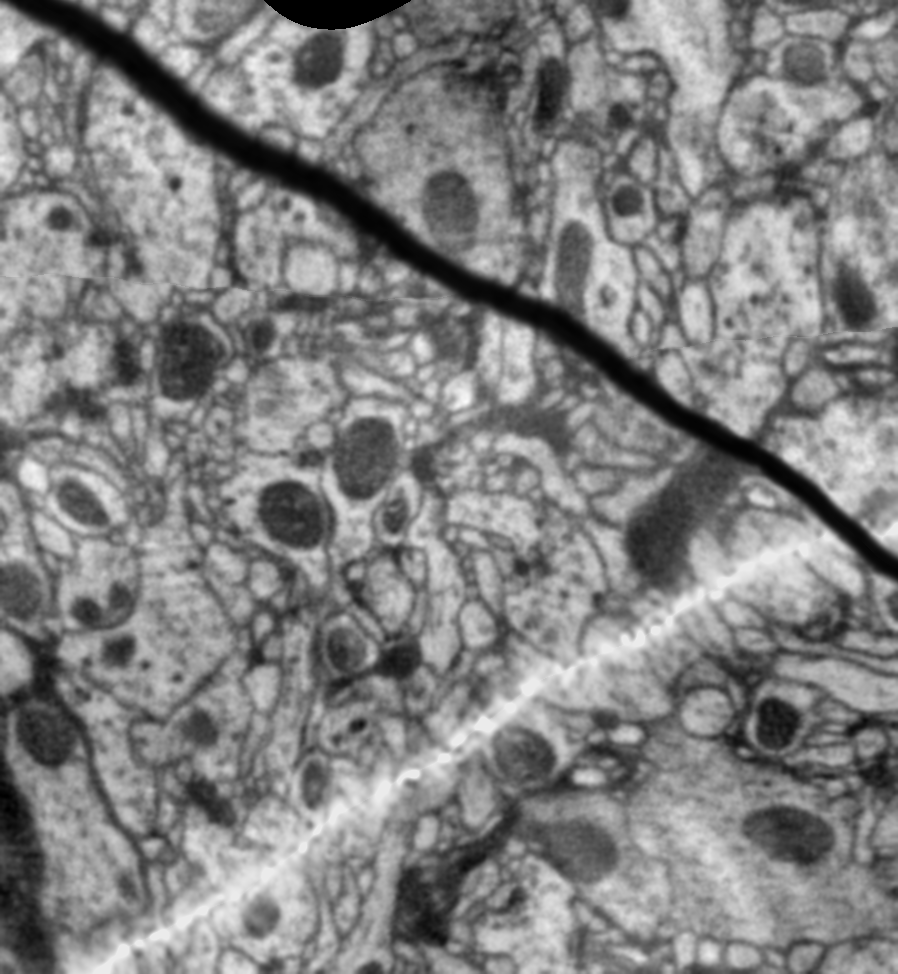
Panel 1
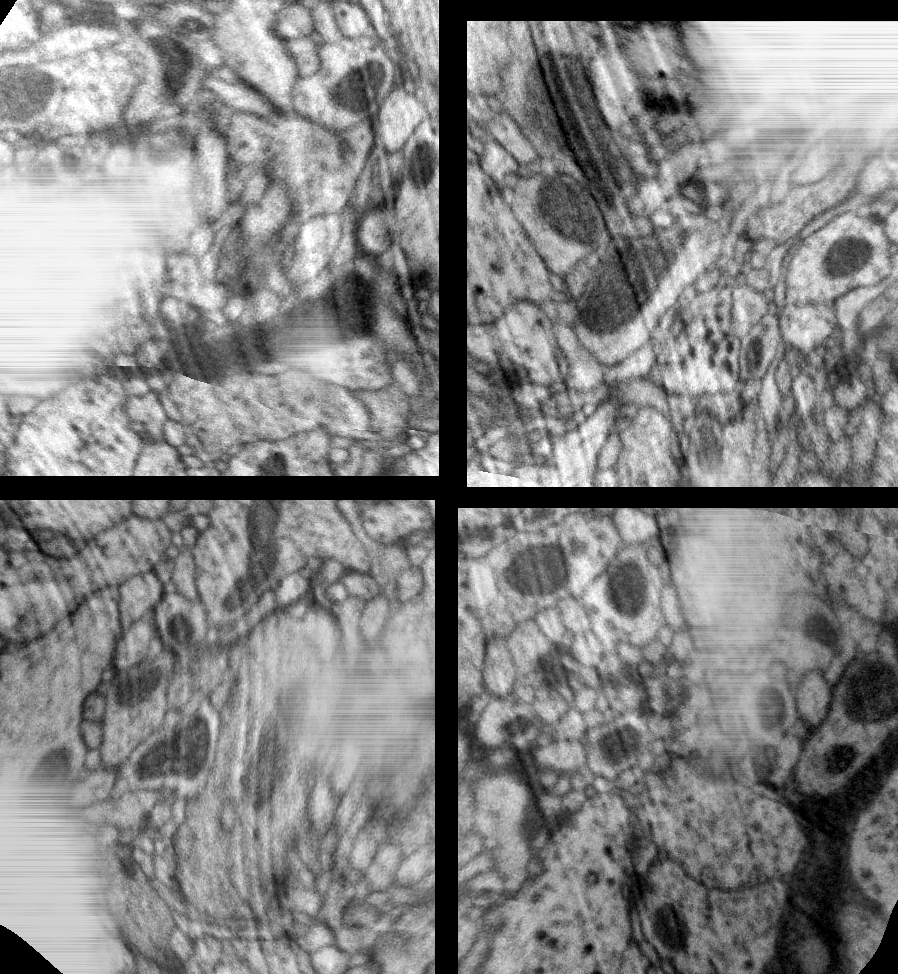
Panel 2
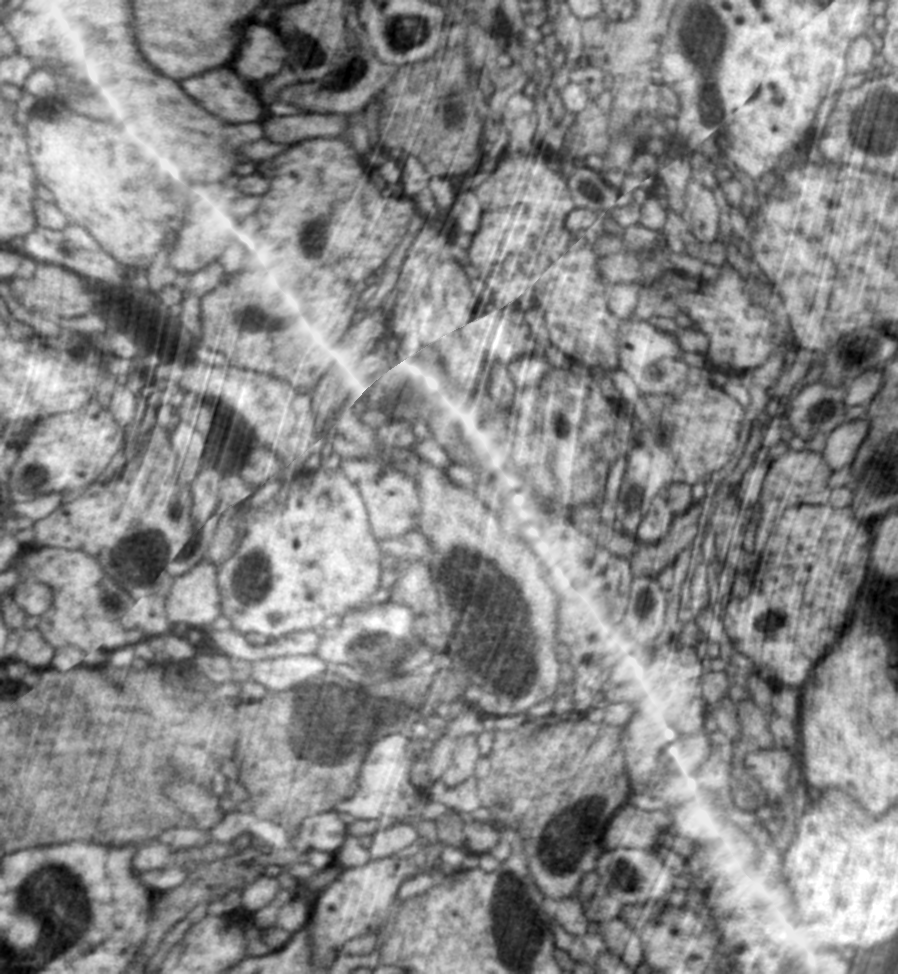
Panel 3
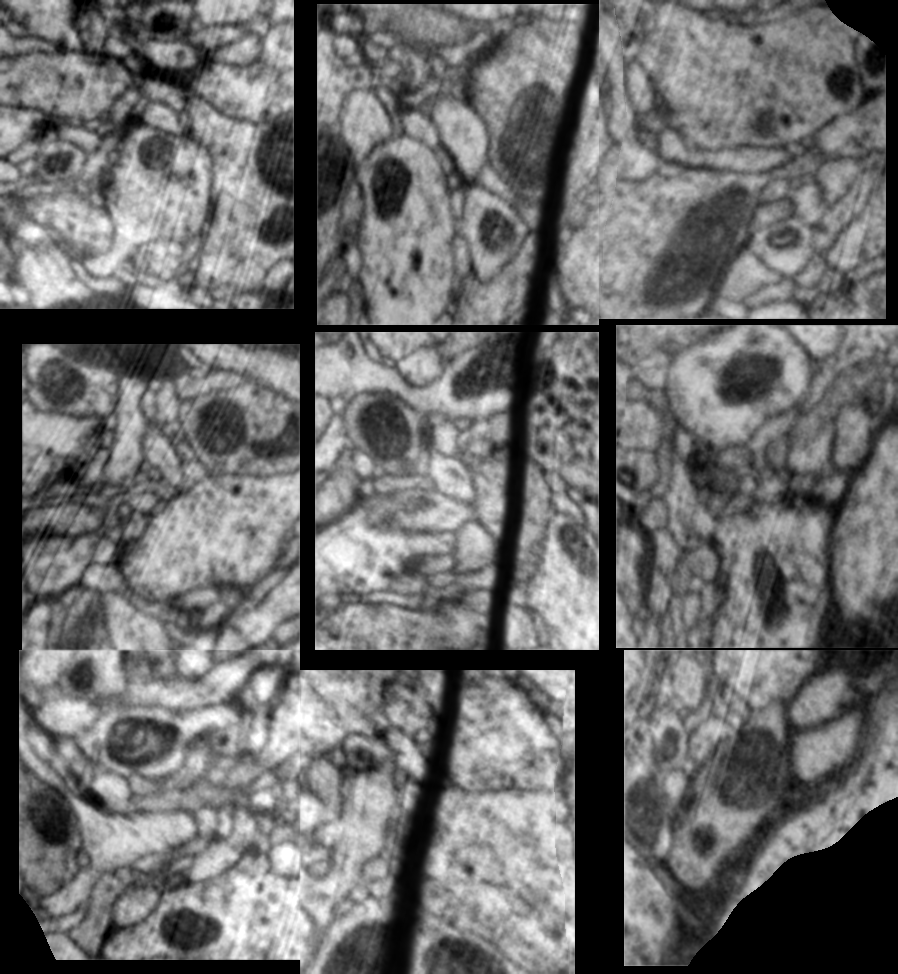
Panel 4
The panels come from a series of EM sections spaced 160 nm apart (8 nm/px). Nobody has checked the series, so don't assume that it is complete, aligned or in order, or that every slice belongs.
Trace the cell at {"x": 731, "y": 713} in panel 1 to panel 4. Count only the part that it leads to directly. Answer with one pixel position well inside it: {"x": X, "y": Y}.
{"x": 363, "y": 120}

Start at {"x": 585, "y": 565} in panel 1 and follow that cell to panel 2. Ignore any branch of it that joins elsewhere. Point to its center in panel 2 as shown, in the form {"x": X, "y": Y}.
{"x": 523, "y": 339}

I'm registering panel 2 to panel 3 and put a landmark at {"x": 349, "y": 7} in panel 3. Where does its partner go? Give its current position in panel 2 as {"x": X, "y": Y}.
{"x": 140, "y": 744}

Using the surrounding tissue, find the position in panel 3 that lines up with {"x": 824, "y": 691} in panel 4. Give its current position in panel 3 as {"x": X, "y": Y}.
{"x": 882, "y": 564}

